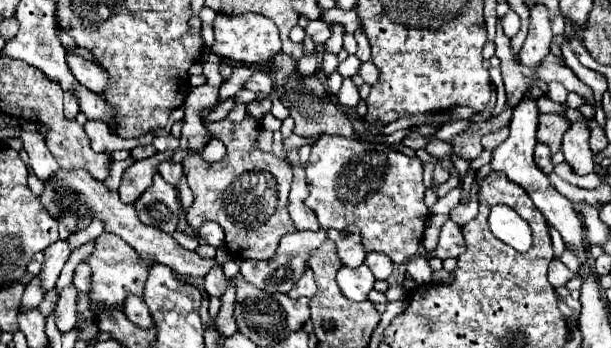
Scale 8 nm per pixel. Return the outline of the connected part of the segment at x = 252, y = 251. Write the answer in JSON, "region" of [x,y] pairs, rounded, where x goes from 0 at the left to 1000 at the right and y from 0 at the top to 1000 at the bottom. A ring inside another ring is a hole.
{"region":[[[401,336],[391,353],[362,342],[336,365],[345,399],[365,405],[372,445],[355,468],[339,468],[329,434],[306,428],[309,445],[296,463],[306,526],[319,560],[316,589],[306,601],[306,641],[319,664],[336,635],[352,635],[368,664],[372,716],[381,744],[444,744],[453,721],[457,687],[480,670],[480,635],[470,612],[470,560],[480,497],[466,463],[447,440],[430,440],[421,422],[427,353],[417,336]]]}

